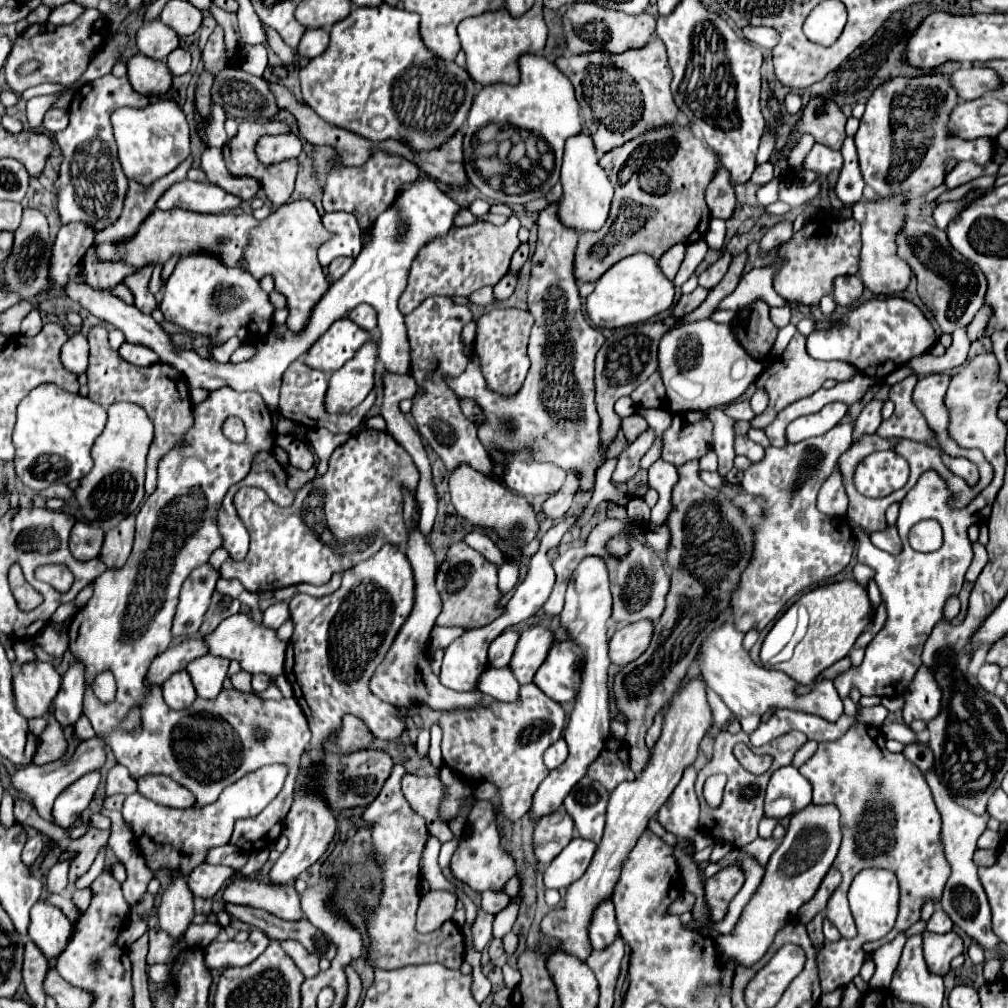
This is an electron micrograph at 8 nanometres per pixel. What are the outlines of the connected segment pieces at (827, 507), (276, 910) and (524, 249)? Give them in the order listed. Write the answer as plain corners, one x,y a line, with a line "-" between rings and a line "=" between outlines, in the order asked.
835,471
819,489
817,507
821,513
831,517
845,517
847,513
847,493
841,483
839,471
=
237,877
225,889
225,903
251,905
265,909
285,921
301,921
305,913
301,911
301,899
293,885
271,885
259,879
=
525,243
525,245
521,245
517,251
515,251
515,255
513,255
513,259
511,259
511,271
517,271
519,267
523,267
523,263
527,261
527,257
529,257
529,245

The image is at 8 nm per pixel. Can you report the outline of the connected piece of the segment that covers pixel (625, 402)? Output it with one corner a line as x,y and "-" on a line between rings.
621,397
617,403
615,403
615,411
617,415
621,417
629,417
635,413
635,407
633,407
633,401
629,397

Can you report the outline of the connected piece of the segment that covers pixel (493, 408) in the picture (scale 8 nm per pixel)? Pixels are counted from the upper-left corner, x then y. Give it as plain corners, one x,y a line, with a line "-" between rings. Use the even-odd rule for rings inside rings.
555,203
539,213
537,225
539,243
531,261
527,297
529,311
535,317
535,327
529,339
531,369
523,389
511,399
491,393
485,387
485,377
481,375
475,353
471,353
467,369
457,379
447,379
447,383
461,399
469,397
481,405
485,421
479,425
479,439
487,449
505,447
505,451
511,449
507,453
513,453
515,449
531,447
533,459
551,461
567,471
577,471
581,475
579,491
587,491
593,487
595,473
605,461
605,453
599,447
599,415
595,409
593,391
595,355
601,343
605,343
605,337
601,331
593,329
581,313
579,287
573,275
577,233
559,221
-
501,415
513,417
515,431
507,443
499,441
497,419

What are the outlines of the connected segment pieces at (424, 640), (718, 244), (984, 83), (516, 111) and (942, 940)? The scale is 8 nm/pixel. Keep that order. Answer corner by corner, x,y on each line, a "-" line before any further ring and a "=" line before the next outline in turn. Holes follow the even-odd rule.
419,529
411,531
409,543
405,545
405,553
407,553
413,573
415,573
415,607
413,607
409,619
405,621
405,625
401,627
393,647
389,649
389,655
377,667
377,671
371,679
371,691
379,699
395,705
397,709
415,709
417,705
429,705
431,709
445,709
445,711
477,707
477,705
481,705
483,693
473,691
471,695
467,695
467,693
457,693
457,691
443,687
439,683
439,679
433,675
429,661
427,661
429,635
431,635
431,629
435,627
435,619
441,611
441,599
439,599
437,587
435,587
435,571
437,571
435,555
-
423,675
427,675
427,685
423,683
=
711,219
709,231
703,239
713,243
713,249
721,249
723,241
725,241
725,221
723,219
=
965,65
949,75
949,83
953,83
953,89
957,91
961,101
971,101
993,91
999,85
999,77
991,69
977,69
=
523,55
519,59
519,69
521,69
521,83
511,87
511,85
503,85
503,83
495,83
489,87
483,87
479,91
479,95
473,101
473,107
469,111
467,117
467,125
465,125
465,143
463,143
463,151
467,155
467,159
473,153
471,141
475,137
475,133
489,125
505,125
509,123
511,127
517,129
527,129
533,131
533,135
541,135
541,139
545,139
545,143
549,143
549,147
553,149
555,164
547,184
543,184
540,188
522,193
520,195
507,195
503,191
497,191
491,188
485,182
480,174
473,167
465,163
465,171
470,183
475,186
486,198
493,203
502,203
505,205
525,204
540,197
540,192
547,193
560,180
560,171
563,161
565,141
573,135
581,133
581,119
579,119
579,103
575,99
575,91
573,85
569,83
569,79
553,65
549,63
545,57
541,55
=
949,931
945,935
939,933
923,933
923,951
927,967
933,973
945,975
949,971
949,963
953,957
963,953
963,941
955,931

